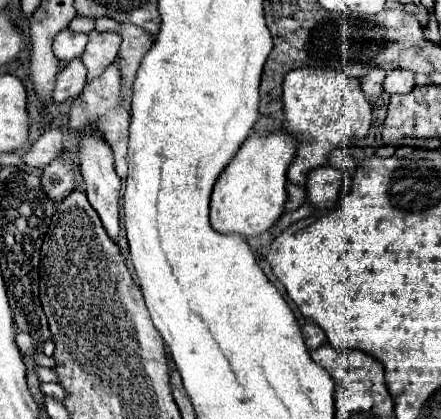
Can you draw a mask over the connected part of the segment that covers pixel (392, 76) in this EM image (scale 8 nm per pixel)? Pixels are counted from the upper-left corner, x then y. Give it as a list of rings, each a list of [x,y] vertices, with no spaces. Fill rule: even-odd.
[[[388,71],[386,79],[384,79],[384,91],[388,95],[392,93],[408,93],[414,89],[414,73],[412,71]]]

